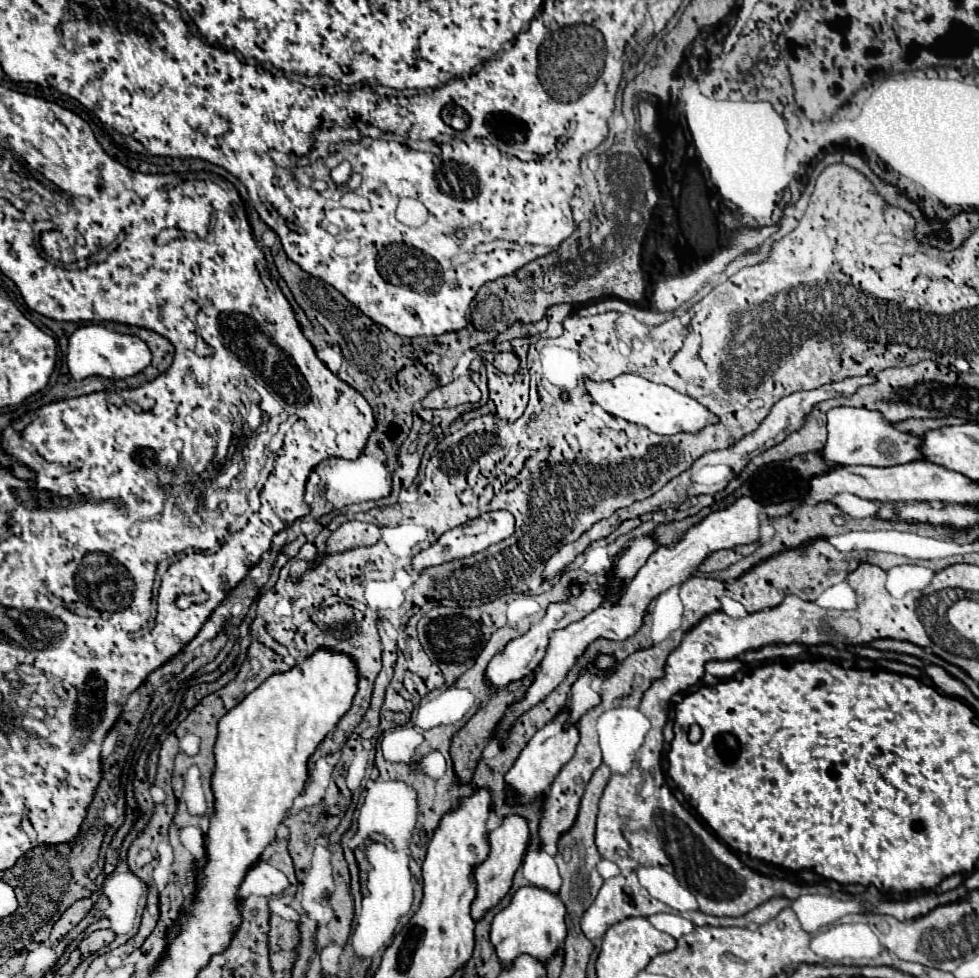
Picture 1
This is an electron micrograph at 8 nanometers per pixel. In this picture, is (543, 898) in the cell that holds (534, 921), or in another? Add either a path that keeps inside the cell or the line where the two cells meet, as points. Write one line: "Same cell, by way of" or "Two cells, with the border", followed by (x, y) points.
Same cell, by way of (531, 913)

